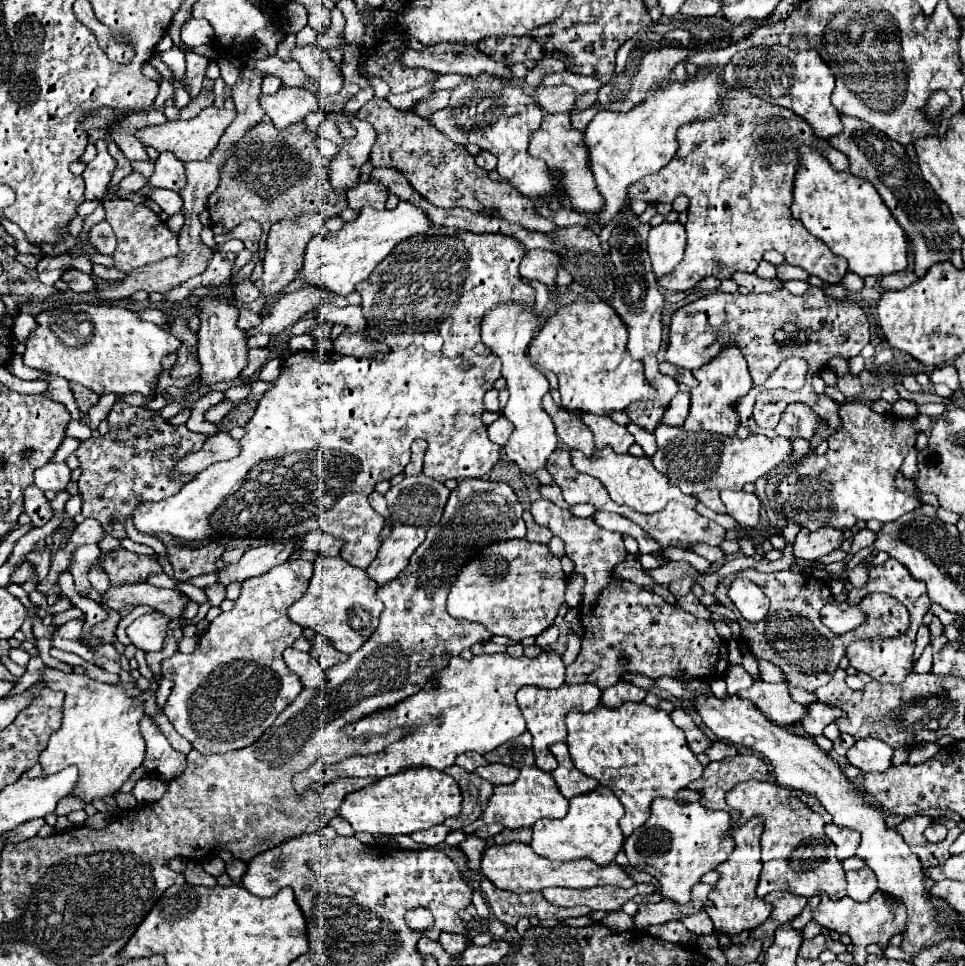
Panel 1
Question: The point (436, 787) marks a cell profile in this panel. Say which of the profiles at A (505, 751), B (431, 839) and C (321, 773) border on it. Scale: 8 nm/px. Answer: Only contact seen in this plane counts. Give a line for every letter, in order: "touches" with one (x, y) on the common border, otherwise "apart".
A: apart
B: touches (426, 829)
C: touches (410, 767)

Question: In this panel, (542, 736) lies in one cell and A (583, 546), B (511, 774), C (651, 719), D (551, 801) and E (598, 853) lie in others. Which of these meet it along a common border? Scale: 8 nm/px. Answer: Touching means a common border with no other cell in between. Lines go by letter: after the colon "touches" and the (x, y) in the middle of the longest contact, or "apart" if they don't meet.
A: touches (584, 683)
B: apart
C: touches (581, 711)
D: touches (542, 770)
E: apart

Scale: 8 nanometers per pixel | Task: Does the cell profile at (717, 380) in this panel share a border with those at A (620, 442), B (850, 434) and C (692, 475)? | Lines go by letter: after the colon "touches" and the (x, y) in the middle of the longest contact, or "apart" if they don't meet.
A: apart
B: apart
C: touches (708, 432)

